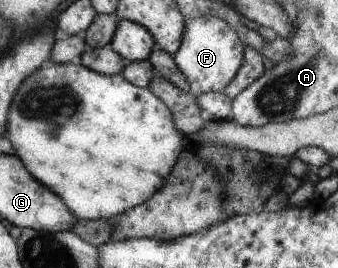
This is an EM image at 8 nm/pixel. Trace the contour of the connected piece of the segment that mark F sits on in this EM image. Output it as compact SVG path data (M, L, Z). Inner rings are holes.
M200 16L186 20L186 32L181 47L173 58L178 69L188 80L190 92L201 95L224 91L240 71L244 55L245 46L233 26L216 16Z

